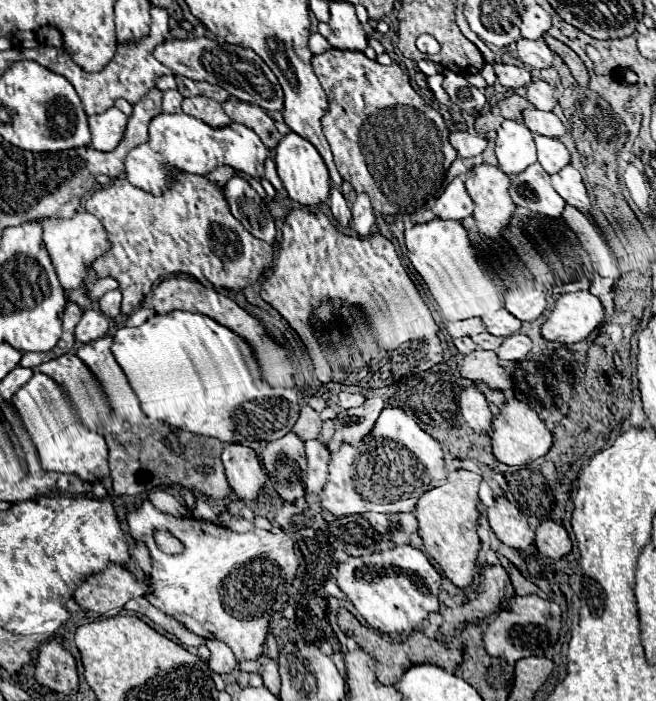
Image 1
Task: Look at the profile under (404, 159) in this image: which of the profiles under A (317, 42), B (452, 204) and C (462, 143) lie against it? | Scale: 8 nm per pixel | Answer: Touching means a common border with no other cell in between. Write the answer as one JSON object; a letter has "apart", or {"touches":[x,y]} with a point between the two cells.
{"A":{"touches":[322,52]},"B":{"touches":[439,194]},"C":{"touches":[452,145]}}

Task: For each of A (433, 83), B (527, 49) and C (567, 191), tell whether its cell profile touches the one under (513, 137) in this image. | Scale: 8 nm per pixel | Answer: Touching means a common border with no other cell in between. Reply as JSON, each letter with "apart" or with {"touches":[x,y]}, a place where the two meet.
{"A":"apart","B":"apart","C":"apart"}

